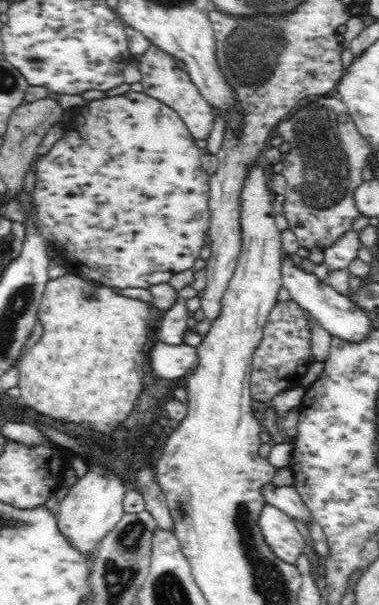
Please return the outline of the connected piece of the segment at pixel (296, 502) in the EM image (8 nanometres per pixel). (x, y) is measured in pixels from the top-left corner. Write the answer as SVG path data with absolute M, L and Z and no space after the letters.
M273 482L268 483L263 488L263 497L267 504L285 512L288 517L301 521L308 526L315 521L310 509L303 504L301 496L296 491L295 486L276 486Z

